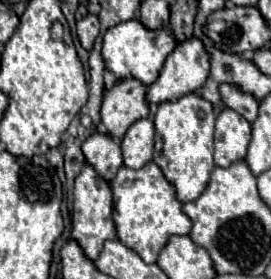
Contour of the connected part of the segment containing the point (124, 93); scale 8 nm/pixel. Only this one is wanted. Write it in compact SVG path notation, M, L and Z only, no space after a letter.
M126 78L116 82L104 94L100 114L108 134L122 138L132 122L146 118L150 114L146 92L148 92L146 84L142 84L136 78Z

